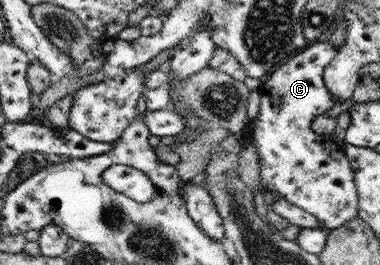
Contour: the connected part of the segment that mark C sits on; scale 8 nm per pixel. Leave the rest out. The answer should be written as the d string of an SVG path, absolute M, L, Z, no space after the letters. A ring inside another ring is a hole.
M325 38L313 42L296 56L290 58L276 71L260 89L260 111L258 117L248 122L248 141L254 145L260 158L260 182L264 191L283 197L288 202L316 216L320 228L329 230L342 226L358 216L358 192L354 184L354 173L350 161L344 153L344 145L339 146L328 136L312 131L310 124L320 114L330 110L336 99L328 91L323 79L323 70L336 57L338 48L329 44Z

